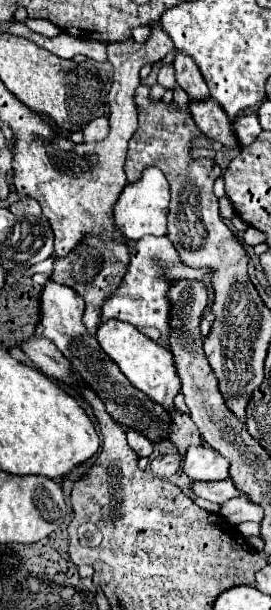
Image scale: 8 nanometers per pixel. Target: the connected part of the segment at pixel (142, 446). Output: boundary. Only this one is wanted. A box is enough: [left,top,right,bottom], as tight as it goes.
[127,430,153,456]

